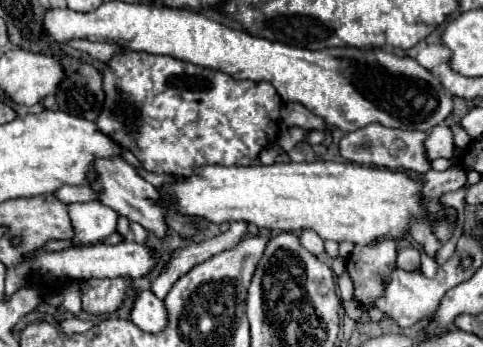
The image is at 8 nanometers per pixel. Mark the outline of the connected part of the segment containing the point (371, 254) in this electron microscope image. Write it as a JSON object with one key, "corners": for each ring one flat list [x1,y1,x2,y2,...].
{"corners":[[382,240,366,246,356,244,346,260,346,270,354,280,356,300,364,308,374,306,374,298,382,294,382,278,396,266,396,240]]}

